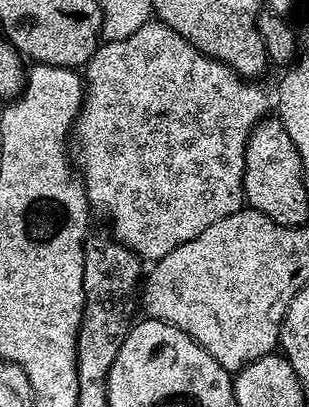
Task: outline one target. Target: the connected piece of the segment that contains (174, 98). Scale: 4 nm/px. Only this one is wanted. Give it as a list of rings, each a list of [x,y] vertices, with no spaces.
[[[150,22],[139,26],[131,38],[122,40],[105,40],[95,50],[89,63],[83,69],[85,82],[85,100],[81,103],[81,112],[77,115],[75,125],[75,164],[79,169],[81,183],[85,185],[85,193],[89,199],[89,207],[107,219],[113,220],[112,235],[119,243],[125,244],[142,261],[156,262],[162,260],[175,246],[183,246],[183,242],[191,242],[191,238],[199,238],[207,226],[219,222],[219,218],[227,218],[227,214],[235,214],[245,204],[245,147],[249,141],[253,127],[266,119],[271,108],[271,100],[265,97],[263,89],[257,82],[246,82],[235,70],[231,70],[223,62],[205,56],[187,38],[183,38],[166,24]]]

